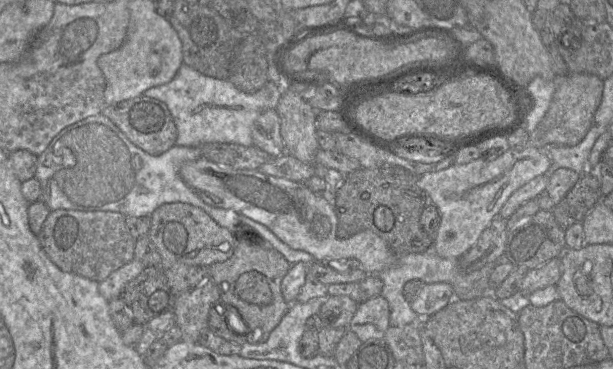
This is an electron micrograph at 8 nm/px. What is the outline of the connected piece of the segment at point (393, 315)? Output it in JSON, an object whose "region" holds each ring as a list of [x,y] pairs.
{"region":[[[433,245],[431,251],[425,251],[416,254],[398,255],[394,265],[392,265],[388,269],[378,274],[381,280],[383,281],[383,289],[381,295],[388,301],[389,304],[390,326],[402,327],[407,324],[411,324],[414,321],[419,322],[420,319],[422,318],[419,317],[419,315],[412,310],[410,303],[406,301],[403,295],[403,287],[408,281],[420,280],[425,284],[445,282],[450,284],[453,287],[455,299],[471,300],[471,299],[479,298],[485,295],[486,293],[491,293],[489,291],[489,277],[491,275],[492,270],[495,268],[495,265],[496,263],[488,263],[479,270],[473,272],[466,272],[461,268],[459,264],[459,258],[443,258],[433,251]]]}

